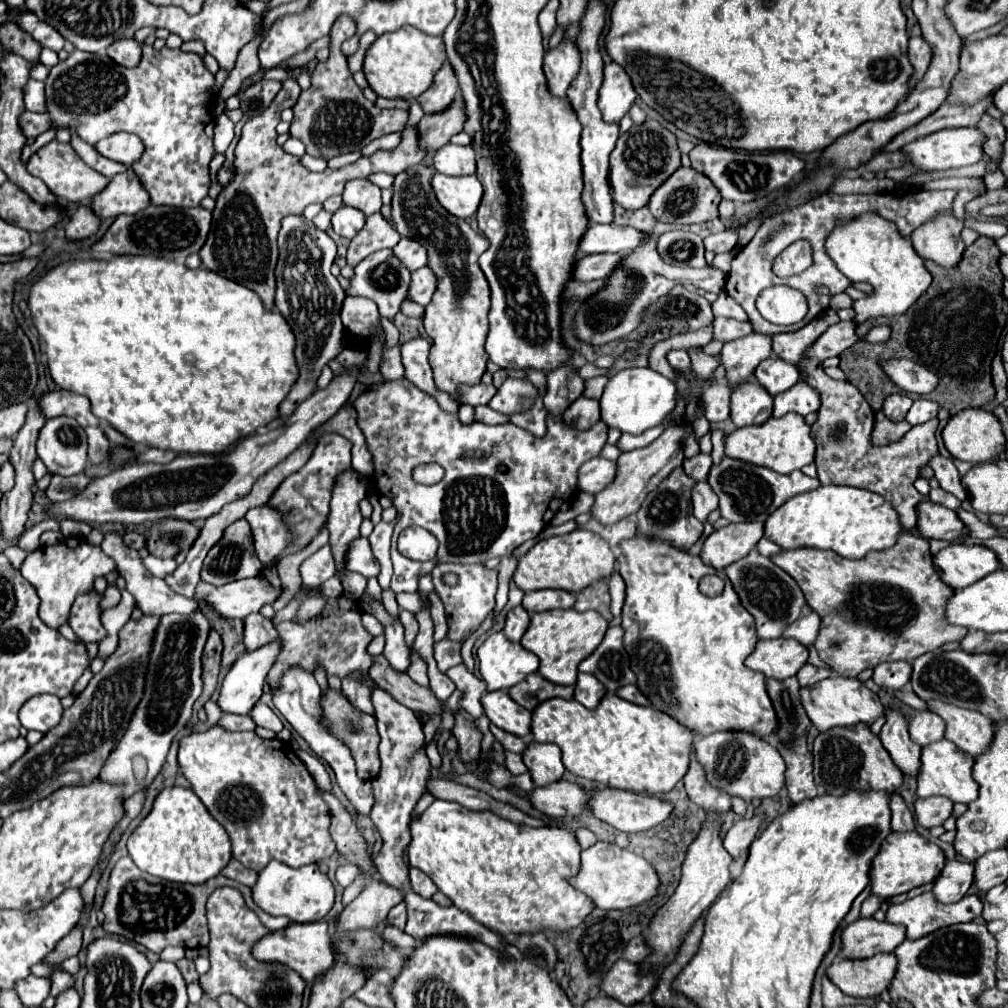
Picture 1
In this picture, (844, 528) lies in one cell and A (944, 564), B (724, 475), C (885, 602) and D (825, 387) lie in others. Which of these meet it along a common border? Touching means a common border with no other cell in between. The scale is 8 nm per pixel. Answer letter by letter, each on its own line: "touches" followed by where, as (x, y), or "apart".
A: apart
B: touches (789, 499)
C: touches (842, 555)
D: touches (870, 491)

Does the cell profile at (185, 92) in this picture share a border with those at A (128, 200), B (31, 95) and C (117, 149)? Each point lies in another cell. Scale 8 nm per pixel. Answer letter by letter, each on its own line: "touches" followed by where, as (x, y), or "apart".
A: touches (142, 183)
B: touches (44, 97)
C: touches (131, 133)

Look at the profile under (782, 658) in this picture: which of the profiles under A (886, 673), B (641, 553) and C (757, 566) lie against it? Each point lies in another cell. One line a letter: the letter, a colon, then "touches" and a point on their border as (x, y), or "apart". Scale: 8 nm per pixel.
A: apart
B: touches (749, 667)
C: touches (785, 637)

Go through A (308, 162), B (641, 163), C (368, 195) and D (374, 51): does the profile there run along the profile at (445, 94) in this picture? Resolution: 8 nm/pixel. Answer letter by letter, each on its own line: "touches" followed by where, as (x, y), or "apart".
A: apart
B: apart
C: apart
D: touches (432, 80)

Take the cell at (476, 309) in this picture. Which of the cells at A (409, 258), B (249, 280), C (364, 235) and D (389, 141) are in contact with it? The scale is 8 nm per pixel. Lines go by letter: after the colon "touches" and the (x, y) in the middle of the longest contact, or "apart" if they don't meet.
A: touches (421, 245)
B: touches (408, 167)
C: touches (398, 231)
D: apart

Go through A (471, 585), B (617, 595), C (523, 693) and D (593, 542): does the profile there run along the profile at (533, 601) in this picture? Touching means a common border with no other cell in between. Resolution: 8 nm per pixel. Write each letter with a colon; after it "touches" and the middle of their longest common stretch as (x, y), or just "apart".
A: apart
B: apart
C: apart
D: touches (553, 589)

